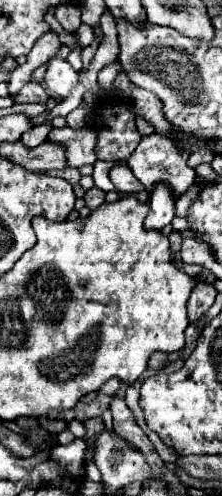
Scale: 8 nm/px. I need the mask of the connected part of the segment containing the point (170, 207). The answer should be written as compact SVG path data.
M157 183L149 197L149 215L145 219L147 229L163 229L175 217L175 195L165 183Z

